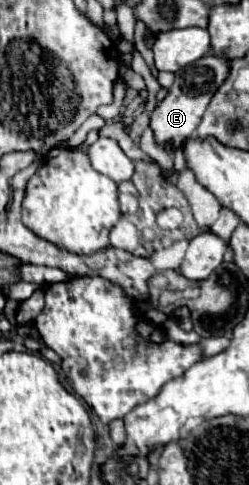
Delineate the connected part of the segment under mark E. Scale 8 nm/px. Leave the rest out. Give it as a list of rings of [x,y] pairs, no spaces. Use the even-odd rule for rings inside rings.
[[[213,54],[203,56],[195,64],[189,64],[187,68],[181,68],[175,74],[175,84],[169,88],[169,94],[151,114],[151,128],[155,132],[155,142],[159,146],[171,142],[173,148],[179,148],[183,140],[191,138],[203,118],[209,100],[213,98],[213,94],[225,82],[227,76],[229,76],[229,60]]]

